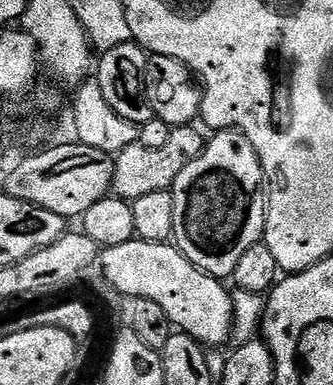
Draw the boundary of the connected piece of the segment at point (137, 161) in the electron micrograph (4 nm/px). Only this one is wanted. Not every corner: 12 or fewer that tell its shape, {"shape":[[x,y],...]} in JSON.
{"shape":[[171,128],[160,147],[114,157],[113,196],[132,203],[173,190],[202,154],[203,130]]}

